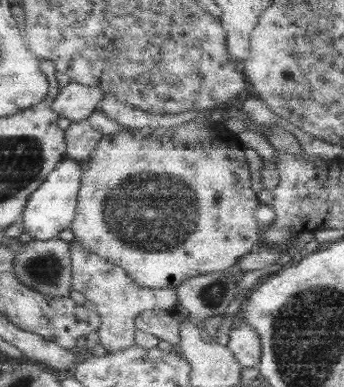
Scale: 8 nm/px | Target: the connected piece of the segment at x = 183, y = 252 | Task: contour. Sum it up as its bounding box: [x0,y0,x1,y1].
[72,121,263,287]

